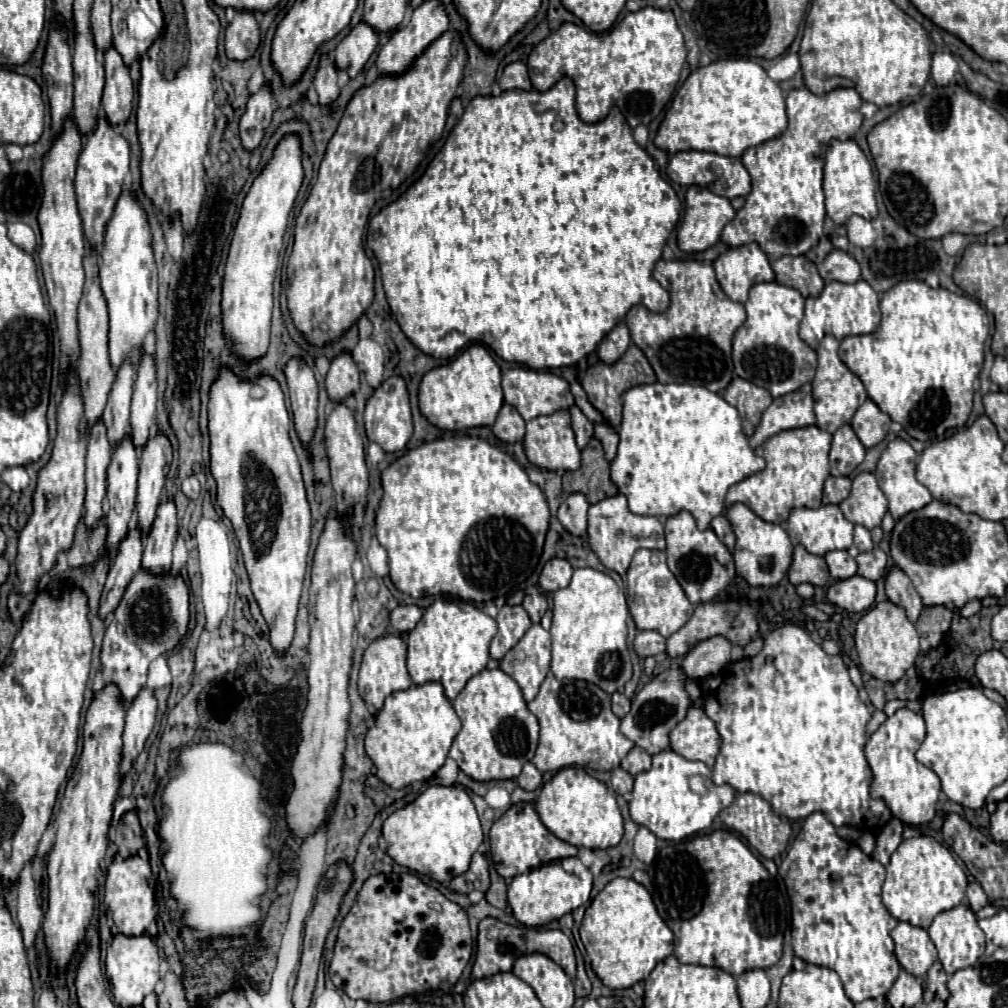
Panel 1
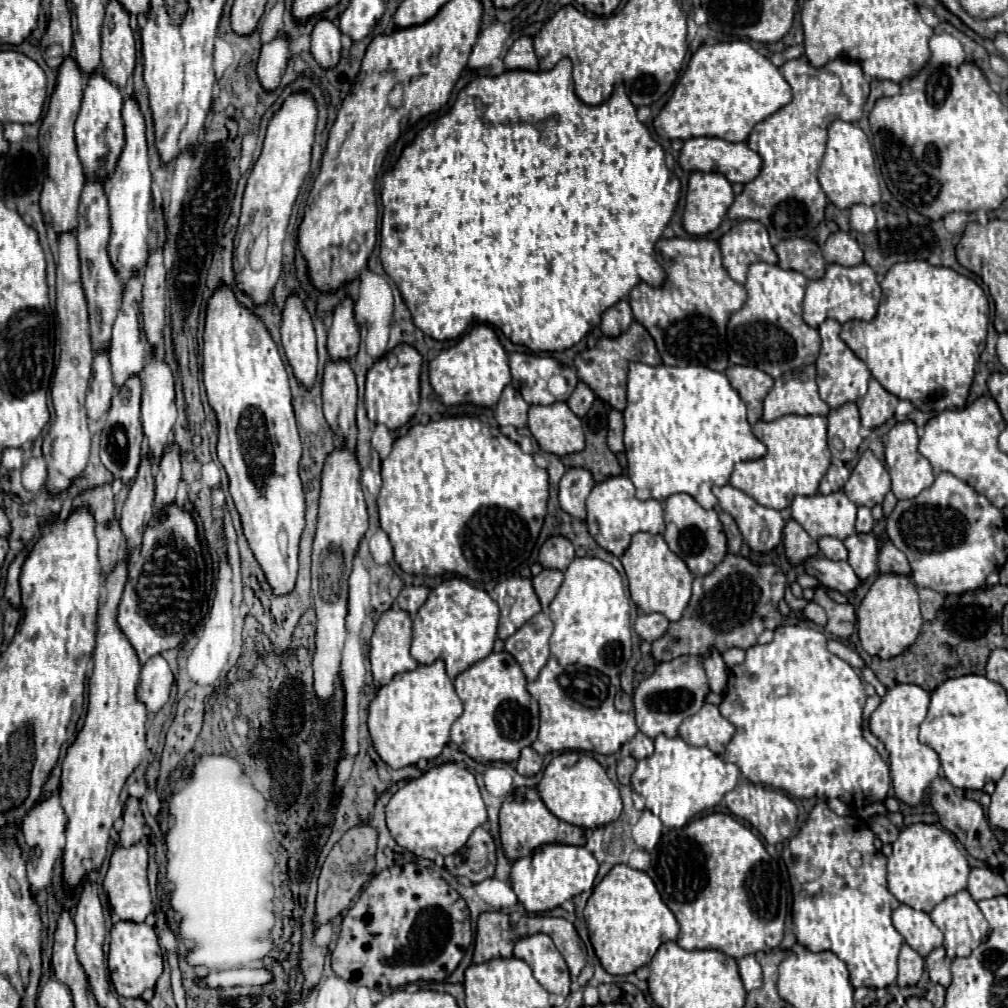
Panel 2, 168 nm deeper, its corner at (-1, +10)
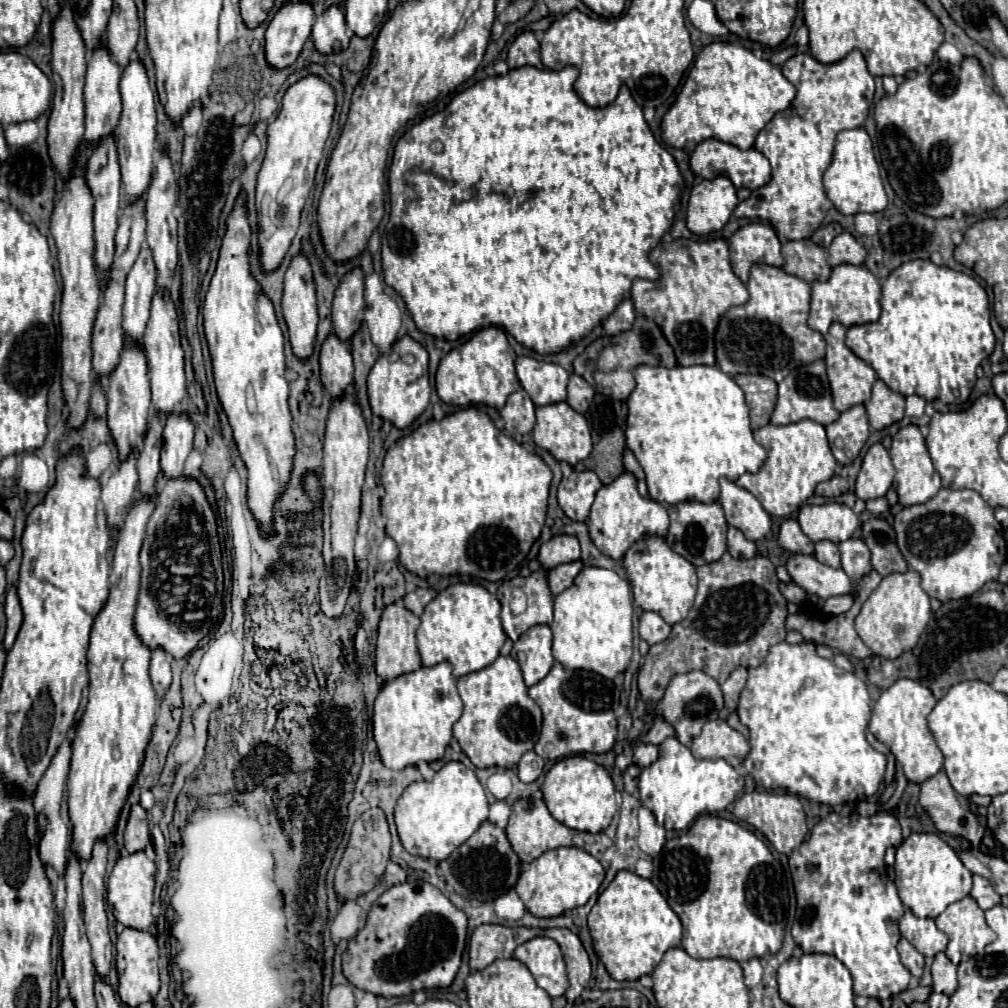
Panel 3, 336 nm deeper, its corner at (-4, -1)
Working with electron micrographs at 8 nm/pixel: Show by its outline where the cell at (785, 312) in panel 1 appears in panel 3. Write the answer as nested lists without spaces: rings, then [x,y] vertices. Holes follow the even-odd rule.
[[[754,264],[748,280],[750,300],[744,306],[730,308],[716,330],[718,368],[730,376],[762,374],[782,382],[794,368],[824,358],[826,342],[820,332],[808,328],[810,284],[786,274],[782,268]]]

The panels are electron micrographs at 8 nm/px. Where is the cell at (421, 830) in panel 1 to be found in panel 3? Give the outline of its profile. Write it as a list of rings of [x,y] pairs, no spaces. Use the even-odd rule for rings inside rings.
[[[448,762],[434,774],[432,782],[420,780],[404,790],[394,808],[394,820],[400,842],[408,854],[442,862],[488,820],[488,800],[470,768],[462,762]]]

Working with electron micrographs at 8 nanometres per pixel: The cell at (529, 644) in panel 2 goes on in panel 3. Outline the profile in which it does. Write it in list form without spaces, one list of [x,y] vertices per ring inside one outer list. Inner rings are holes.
[[[538,624],[524,632],[518,642],[514,642],[510,656],[518,660],[526,686],[538,684],[552,668],[552,632],[548,626]]]

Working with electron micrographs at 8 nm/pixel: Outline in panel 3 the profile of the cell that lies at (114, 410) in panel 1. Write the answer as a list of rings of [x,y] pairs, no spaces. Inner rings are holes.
[[[140,250],[132,270],[126,276],[124,308],[122,308],[122,330],[124,336],[134,336],[142,344],[142,332],[150,318],[150,300],[156,292],[156,268],[152,252]]]

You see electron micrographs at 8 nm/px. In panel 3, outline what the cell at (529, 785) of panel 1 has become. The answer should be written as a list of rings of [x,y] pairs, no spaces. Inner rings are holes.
[[[526,752],[518,764],[518,778],[528,784],[534,782],[542,774],[542,770],[544,770],[544,760],[534,752]]]

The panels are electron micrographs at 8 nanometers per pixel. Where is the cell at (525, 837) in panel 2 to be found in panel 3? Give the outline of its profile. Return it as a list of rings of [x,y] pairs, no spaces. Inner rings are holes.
[[[530,796],[530,798],[520,798],[514,802],[512,814],[510,814],[510,820],[506,826],[506,834],[508,834],[508,840],[514,848],[514,852],[520,858],[520,862],[528,864],[528,862],[536,860],[546,850],[560,848],[560,846],[572,846],[572,836],[576,834],[576,830],[554,820],[542,798]]]

